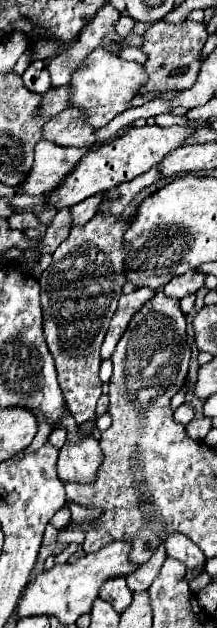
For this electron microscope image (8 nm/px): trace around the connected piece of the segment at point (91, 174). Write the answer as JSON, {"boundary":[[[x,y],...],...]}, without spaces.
{"boundary":[[[157,124],[149,126],[133,126],[131,130],[127,130],[121,138],[109,142],[109,144],[101,144],[101,146],[93,146],[87,150],[87,154],[73,166],[73,170],[61,180],[61,184],[47,192],[43,198],[45,202],[43,204],[37,204],[37,206],[27,206],[23,210],[43,210],[47,204],[53,204],[57,210],[63,210],[63,208],[71,208],[73,204],[79,204],[83,202],[85,198],[89,196],[95,196],[97,192],[103,192],[103,190],[109,190],[121,182],[129,182],[133,180],[135,176],[139,174],[145,174],[147,170],[151,170],[165,154],[173,152],[177,146],[183,144],[183,140],[187,136],[191,136],[193,130],[187,130],[187,128],[181,128],[181,126],[171,126],[171,128],[161,128]]]}

